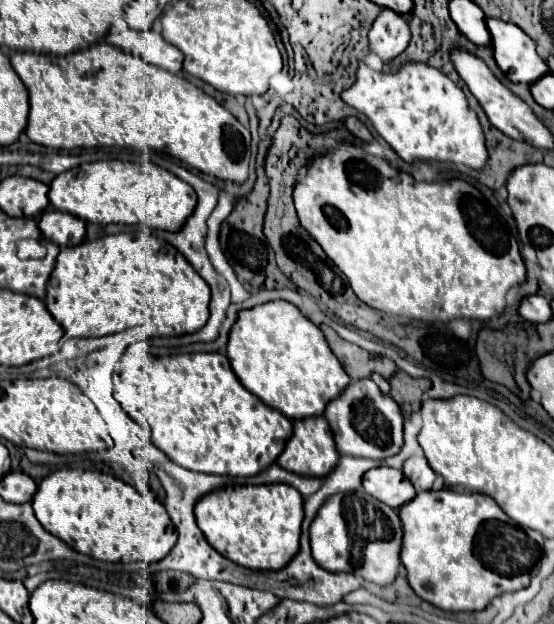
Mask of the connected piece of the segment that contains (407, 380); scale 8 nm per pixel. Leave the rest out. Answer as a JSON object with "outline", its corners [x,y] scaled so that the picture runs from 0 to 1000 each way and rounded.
{"outline":[[[718,595],[718,598],[704,607],[704,617],[708,617],[704,633],[711,636],[711,643],[715,643],[722,652],[740,649],[744,659],[755,659],[755,655],[758,655],[765,630],[780,620],[776,607],[747,607],[747,604],[740,604],[736,598],[729,598],[729,595]]]}

